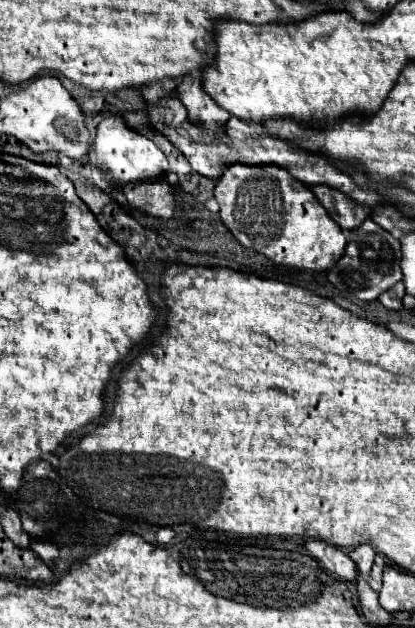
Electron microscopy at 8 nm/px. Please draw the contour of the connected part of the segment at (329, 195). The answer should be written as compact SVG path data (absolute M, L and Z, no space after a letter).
M314 185L312 193L318 197L318 201L326 207L330 217L342 229L356 229L356 227L360 227L372 215L370 209L352 203L346 195L342 195L336 189L330 189L326 185Z

